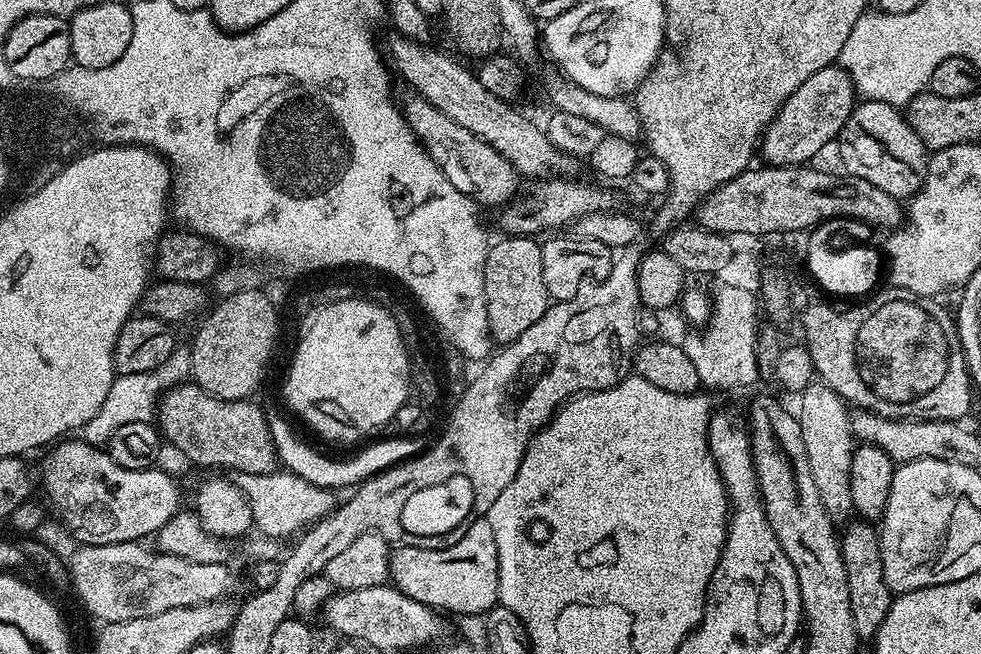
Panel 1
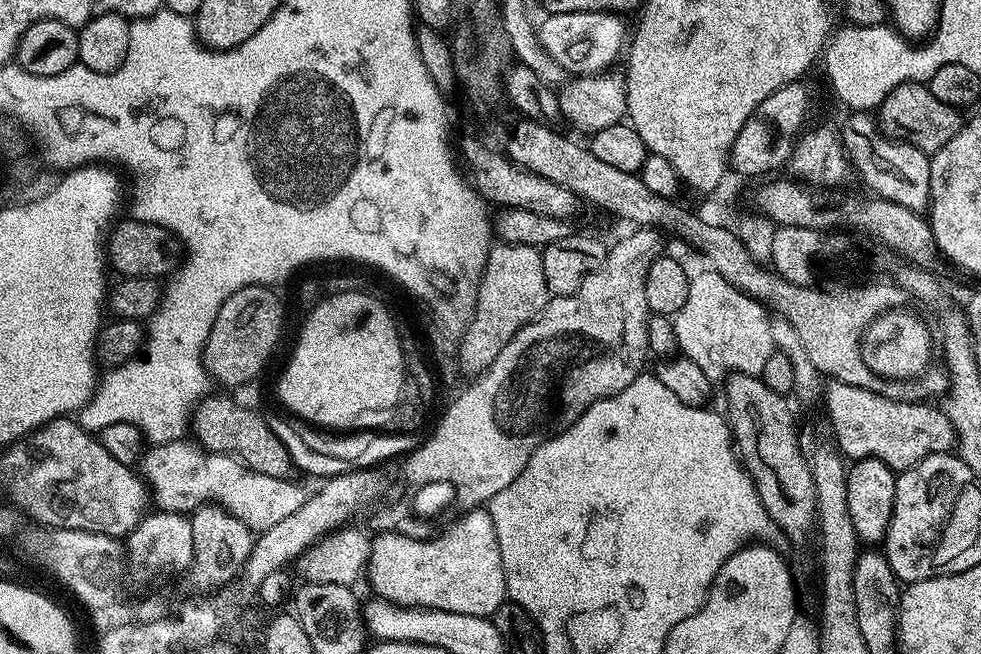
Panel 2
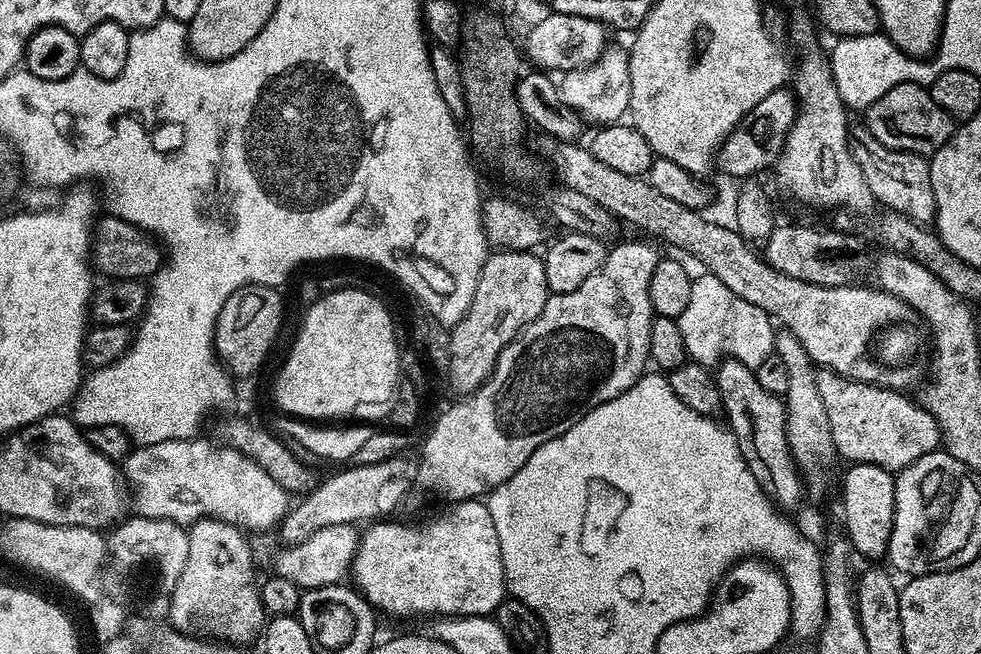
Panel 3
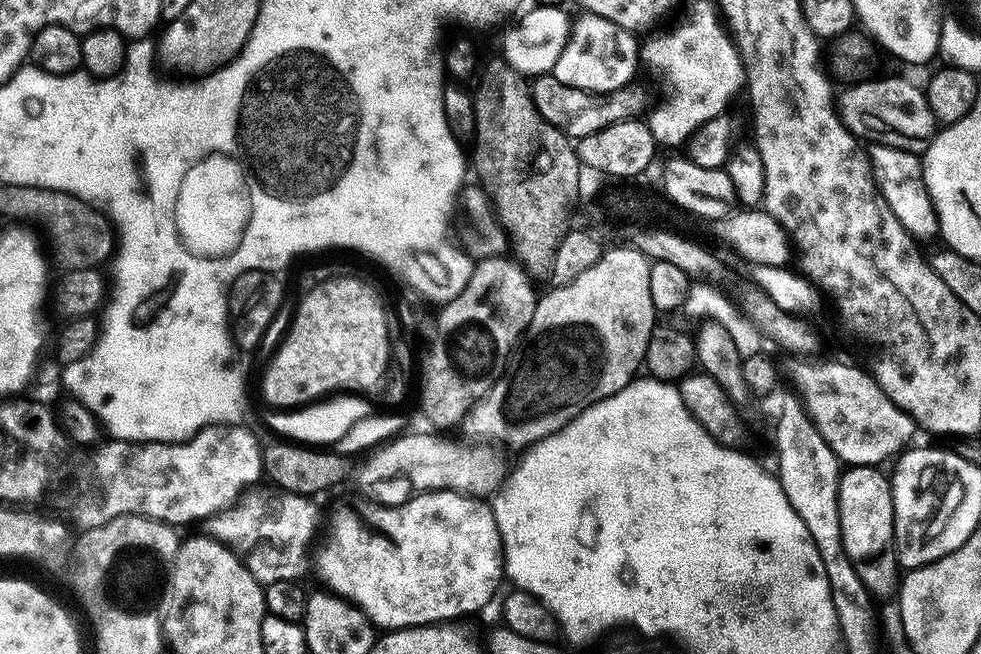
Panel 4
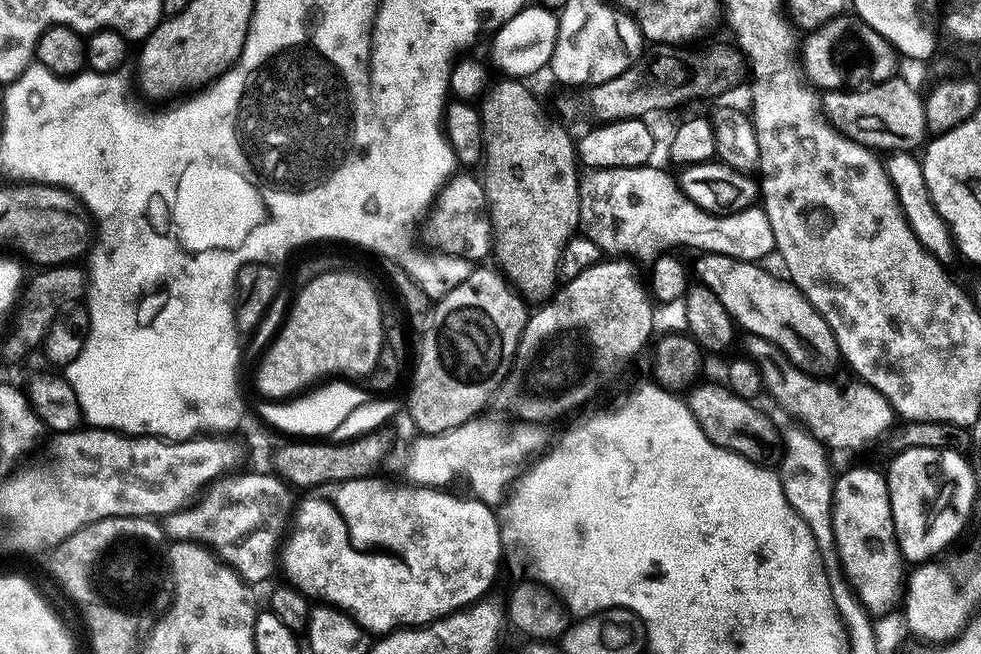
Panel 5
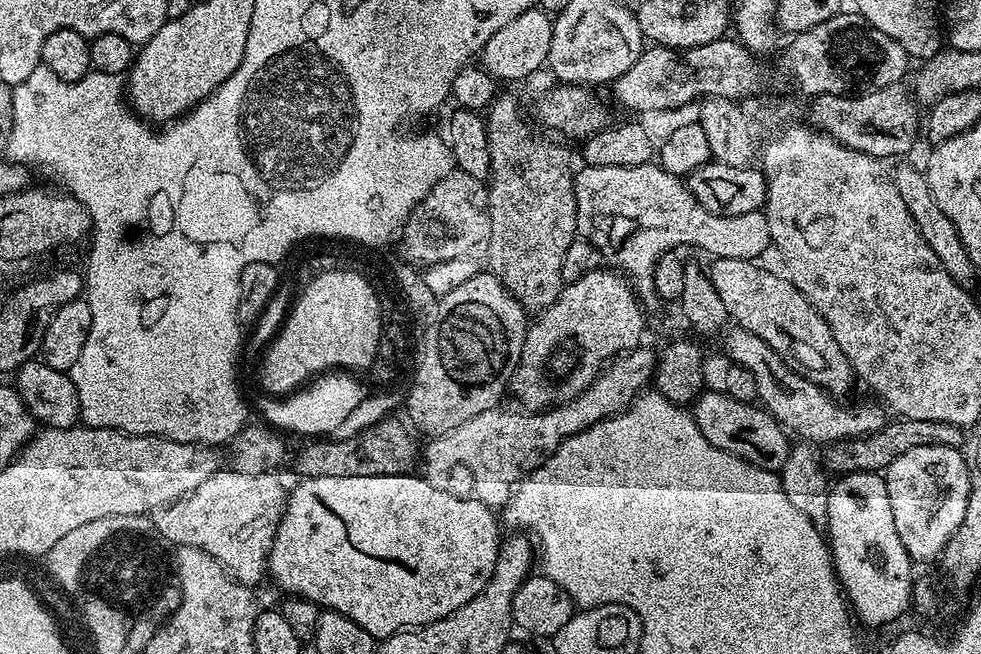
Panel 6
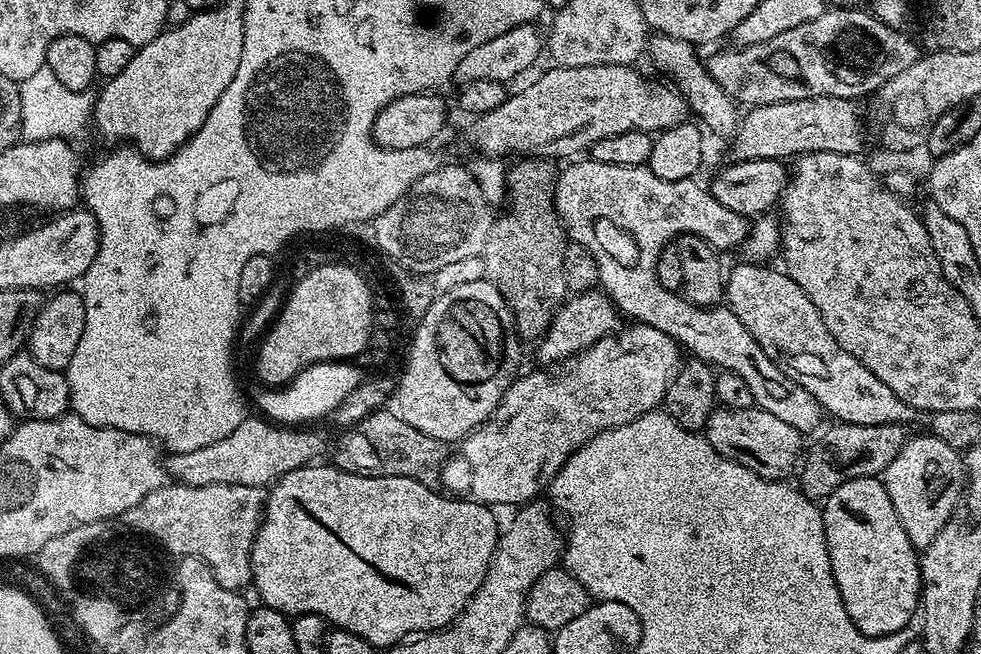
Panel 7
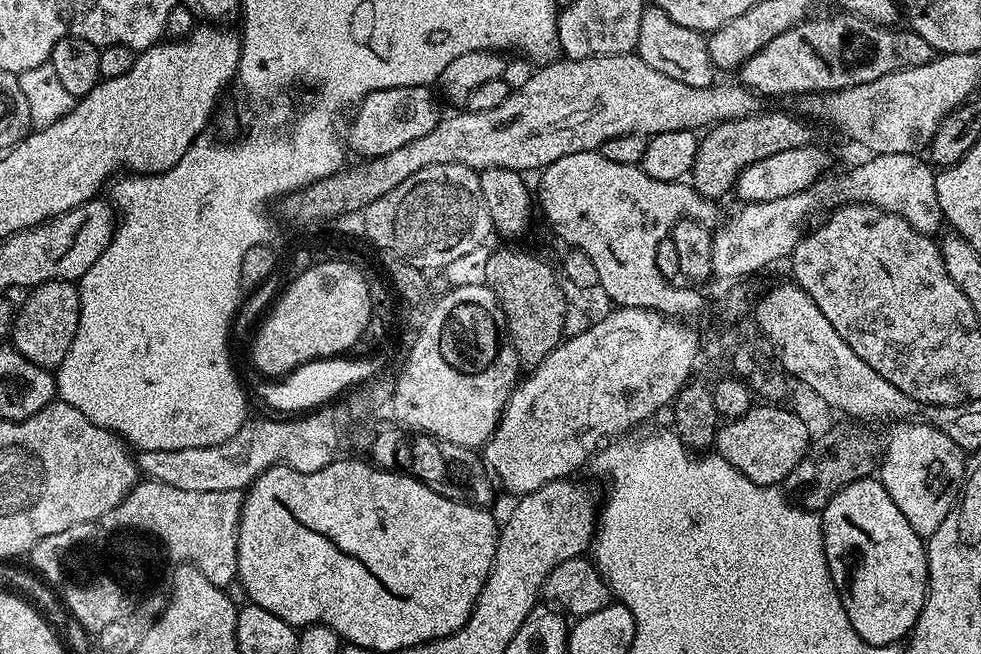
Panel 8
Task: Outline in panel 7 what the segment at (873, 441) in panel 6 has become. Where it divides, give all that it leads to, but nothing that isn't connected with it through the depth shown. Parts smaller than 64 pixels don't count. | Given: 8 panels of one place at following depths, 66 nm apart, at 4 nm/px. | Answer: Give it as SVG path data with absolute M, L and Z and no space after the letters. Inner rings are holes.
M836 422L831 426L833 428L829 432L821 431L813 444L811 441L798 468L798 487L813 502L827 500L830 494L834 494L834 490L838 490L838 486L842 486L842 482L867 476L879 477L888 469L890 462L898 458L910 439L909 429L902 424L858 426Z

